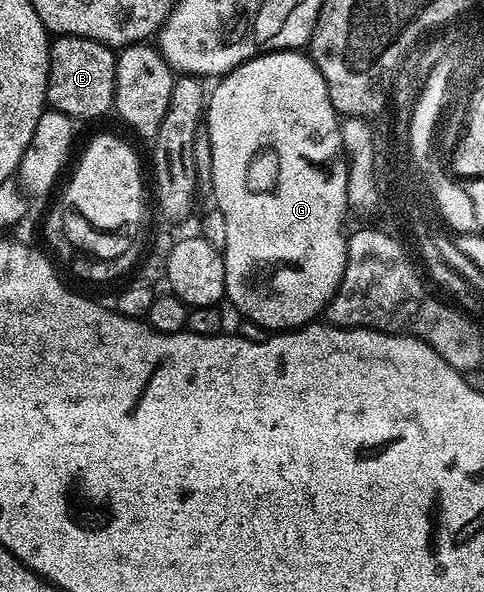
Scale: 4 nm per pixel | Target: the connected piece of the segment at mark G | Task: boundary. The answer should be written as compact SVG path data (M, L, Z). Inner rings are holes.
M275 51L263 53L243 65L238 65L231 73L225 74L217 82L214 90L209 90L208 104L204 110L204 121L209 126L212 145L212 171L208 180L214 185L213 204L224 215L228 230L226 248L221 250L226 264L226 297L247 321L254 321L267 331L289 331L301 329L304 325L317 322L325 314L326 306L336 294L344 279L346 266L347 230L346 225L346 188L348 187L348 164L346 154L342 151L342 121L339 113L332 107L324 75L314 66L314 62L302 51Z

